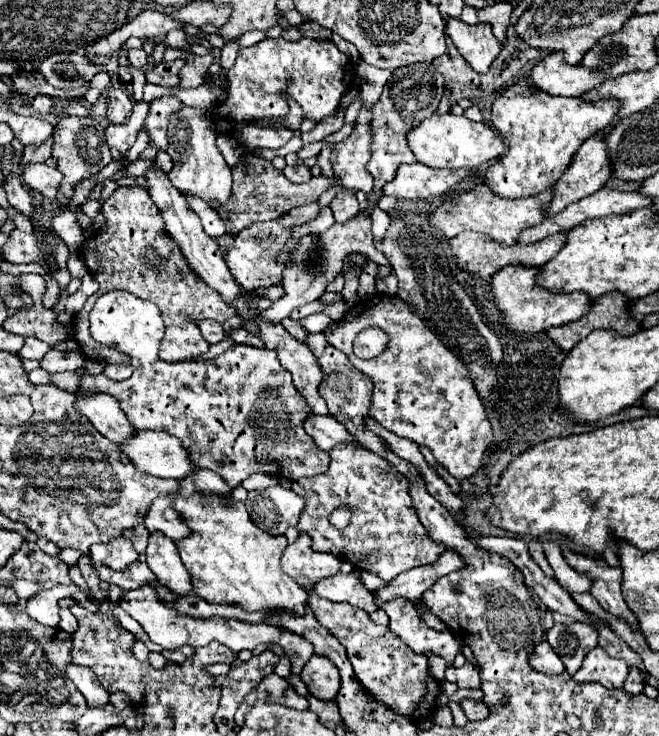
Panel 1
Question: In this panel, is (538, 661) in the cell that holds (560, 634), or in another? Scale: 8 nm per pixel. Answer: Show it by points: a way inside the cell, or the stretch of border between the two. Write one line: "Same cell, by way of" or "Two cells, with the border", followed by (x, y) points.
Two cells, with the border (545, 637), (549, 645), (557, 652), (561, 661), (563, 661), (565, 672)

